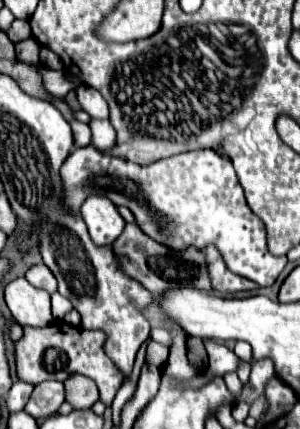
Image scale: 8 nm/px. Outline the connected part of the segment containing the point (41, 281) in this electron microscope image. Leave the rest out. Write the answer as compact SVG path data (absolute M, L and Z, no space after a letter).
M44 264L32 266L32 268L26 272L26 280L28 280L32 286L36 286L36 288L48 290L50 294L56 292L56 278L54 278L54 274L48 270L48 266L44 266Z

